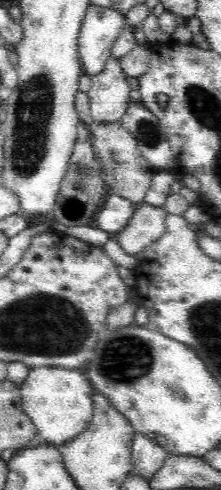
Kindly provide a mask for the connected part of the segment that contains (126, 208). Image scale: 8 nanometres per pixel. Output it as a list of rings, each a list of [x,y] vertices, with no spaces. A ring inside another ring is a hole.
[[[108,194],[94,225],[115,235],[129,224],[137,206],[125,197]]]

